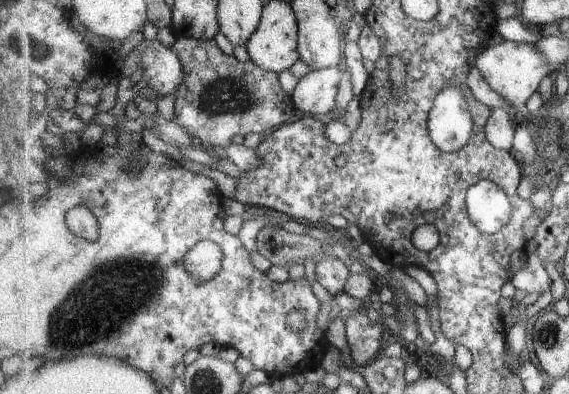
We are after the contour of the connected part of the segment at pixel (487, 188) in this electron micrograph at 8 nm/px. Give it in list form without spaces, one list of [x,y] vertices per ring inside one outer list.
[[[482,180],[467,191],[468,213],[486,234],[496,234],[514,217],[508,194],[492,180]]]

